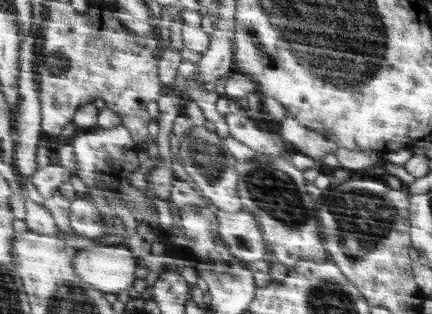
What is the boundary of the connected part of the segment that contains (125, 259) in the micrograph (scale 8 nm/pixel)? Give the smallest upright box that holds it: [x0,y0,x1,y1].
[76,244,136,292]

